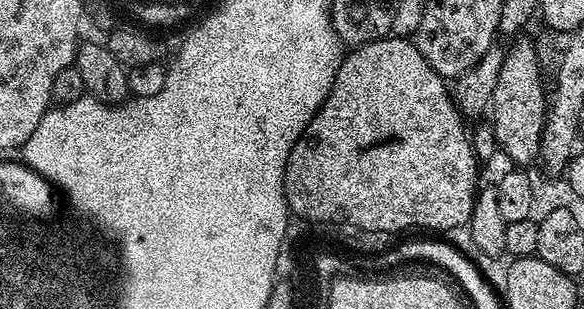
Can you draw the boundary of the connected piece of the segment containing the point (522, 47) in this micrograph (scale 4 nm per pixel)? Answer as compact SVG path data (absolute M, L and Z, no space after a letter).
M522 35L505 50L501 74L494 89L490 106L490 123L499 148L506 152L513 164L528 167L539 158L541 135L546 117L548 95L542 83L542 71L533 43Z

